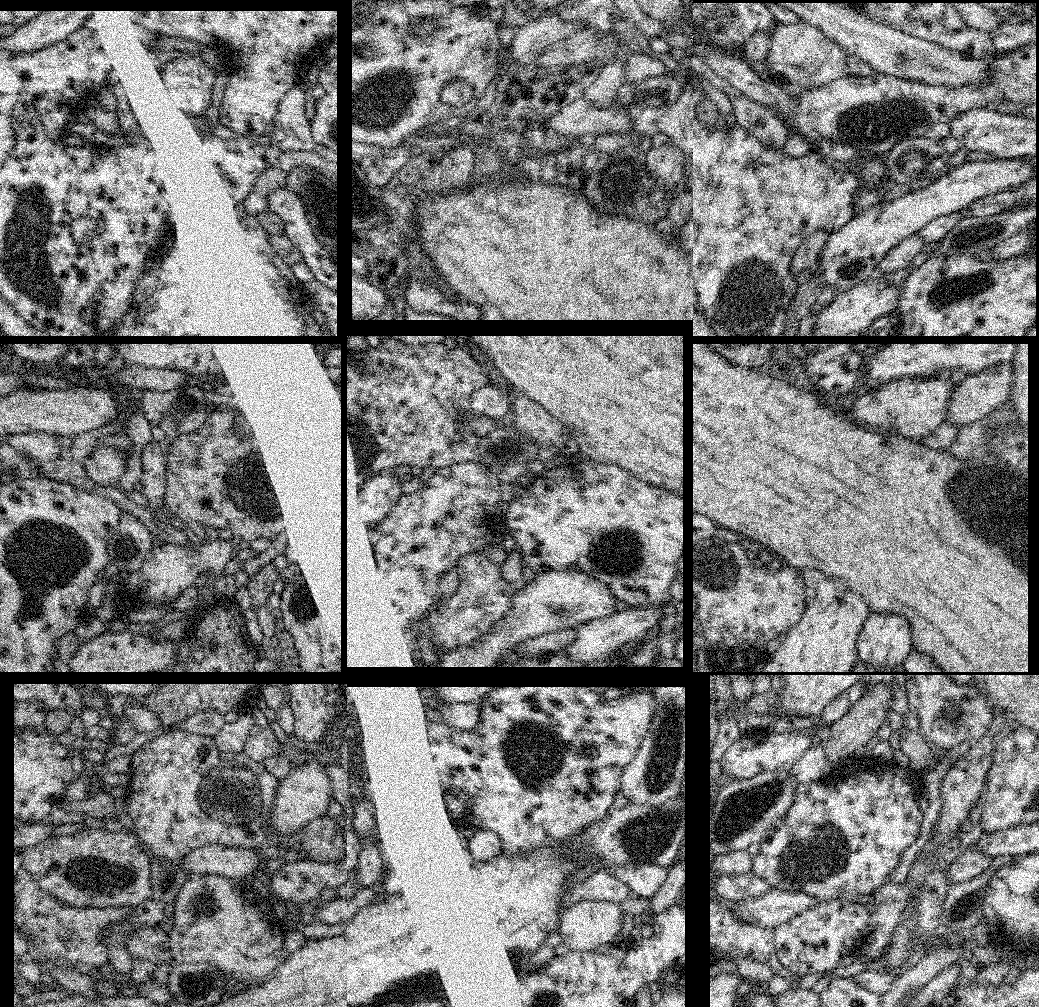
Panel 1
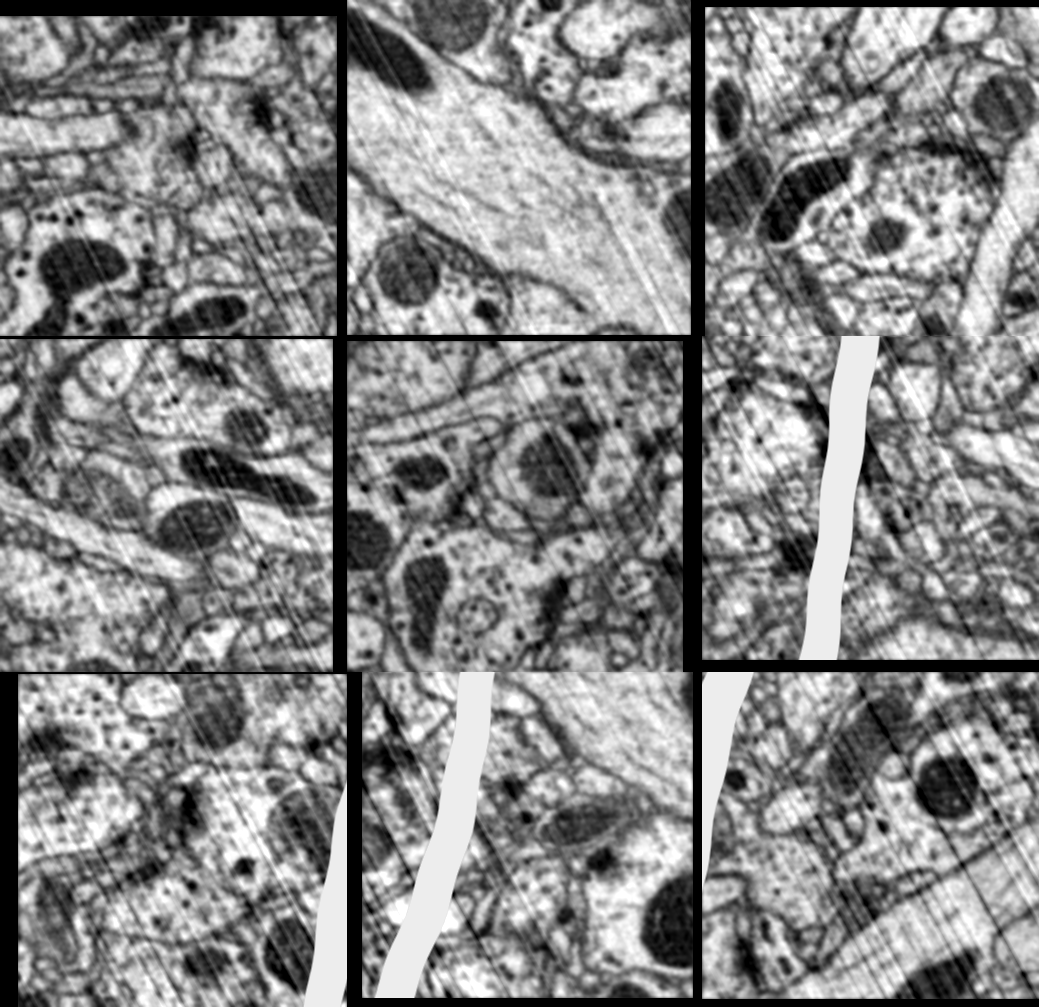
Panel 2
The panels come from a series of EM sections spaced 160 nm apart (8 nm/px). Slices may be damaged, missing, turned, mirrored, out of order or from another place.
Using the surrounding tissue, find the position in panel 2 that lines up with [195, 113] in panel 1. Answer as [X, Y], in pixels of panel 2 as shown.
[544, 503]

